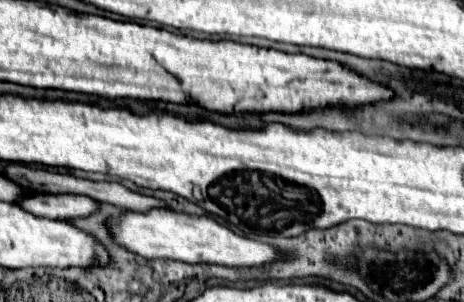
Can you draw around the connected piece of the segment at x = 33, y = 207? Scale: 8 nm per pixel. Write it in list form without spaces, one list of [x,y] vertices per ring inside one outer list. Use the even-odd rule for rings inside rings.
[[[38,194],[20,202],[22,208],[36,216],[52,220],[74,220],[98,212],[98,202],[88,196],[74,194]]]

